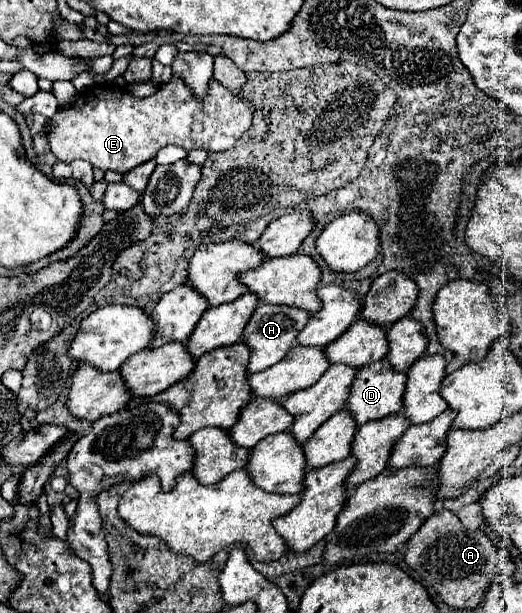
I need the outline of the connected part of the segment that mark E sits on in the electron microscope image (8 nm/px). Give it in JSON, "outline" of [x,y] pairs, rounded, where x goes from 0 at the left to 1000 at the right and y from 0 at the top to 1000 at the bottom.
{"outline":[[[331,127],[316,140],[305,140],[301,153],[285,160],[262,160],[243,144],[228,144],[220,137],[186,137],[170,150],[155,150],[151,160],[128,173],[113,176],[113,183],[90,196],[90,228],[98,248],[109,254],[109,261],[167,261],[178,274],[193,274],[197,281],[247,281],[274,268],[278,261],[297,258],[301,245],[335,235],[354,245],[366,241],[389,241],[397,248],[427,248],[450,238],[450,232],[466,222],[466,215],[481,206],[481,186],[485,176],[469,163],[446,157],[427,137],[416,131],[404,134],[400,153],[393,163],[374,163],[366,147],[351,137],[347,127]]]}

